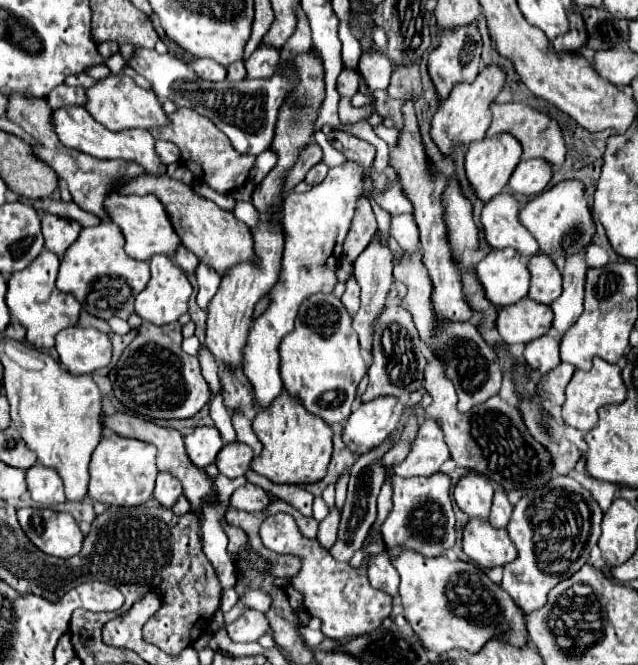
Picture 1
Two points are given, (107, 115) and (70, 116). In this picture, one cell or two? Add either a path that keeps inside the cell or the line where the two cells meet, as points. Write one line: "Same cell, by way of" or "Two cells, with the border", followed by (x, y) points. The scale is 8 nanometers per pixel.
Two cells, with the border (85, 107), (86, 111), (98, 123), (101, 123), (110, 131), (120, 132), (128, 129), (149, 130)

